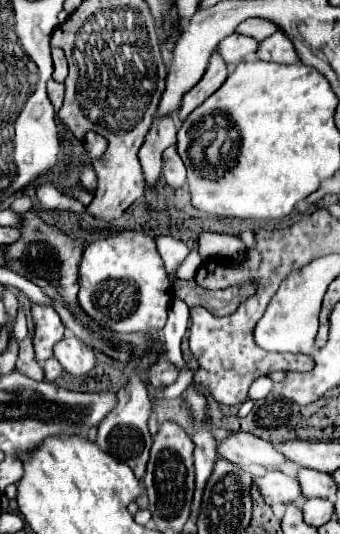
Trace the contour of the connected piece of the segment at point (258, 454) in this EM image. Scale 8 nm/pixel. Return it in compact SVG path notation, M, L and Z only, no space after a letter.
M236 433L220 441L218 455L238 465L264 465L268 469L278 469L286 457L274 449L272 443L258 439L250 433Z

